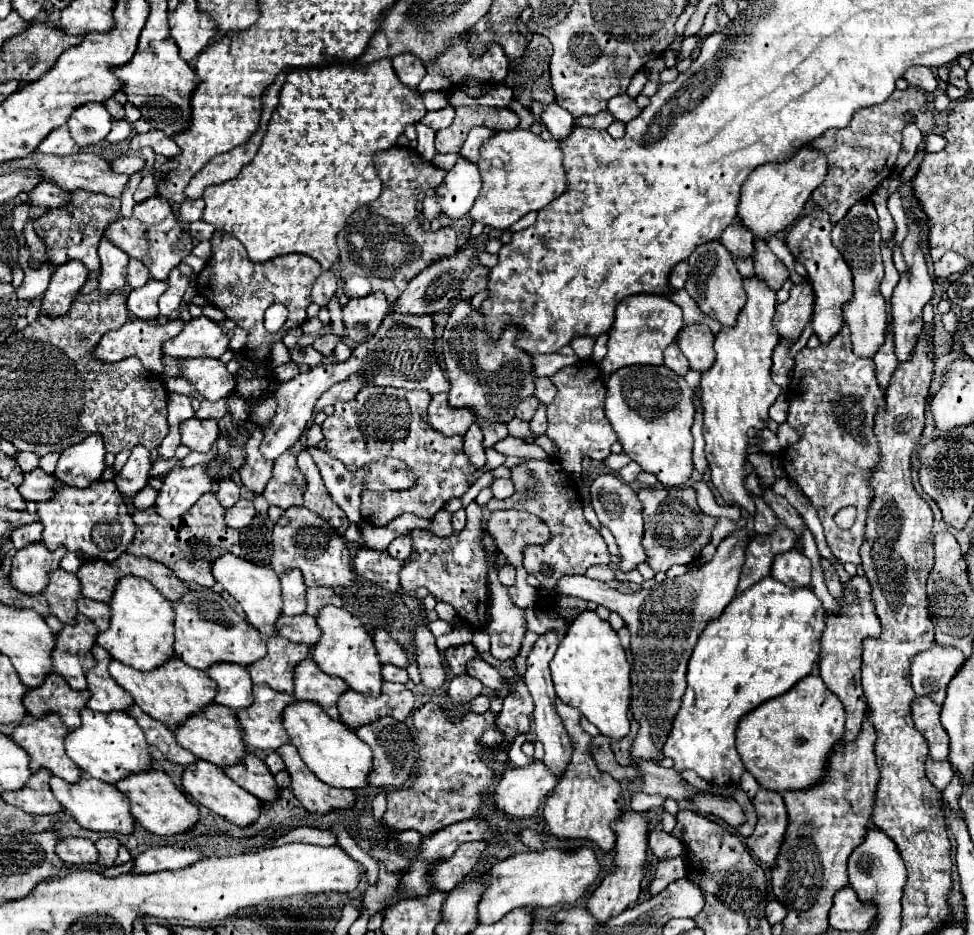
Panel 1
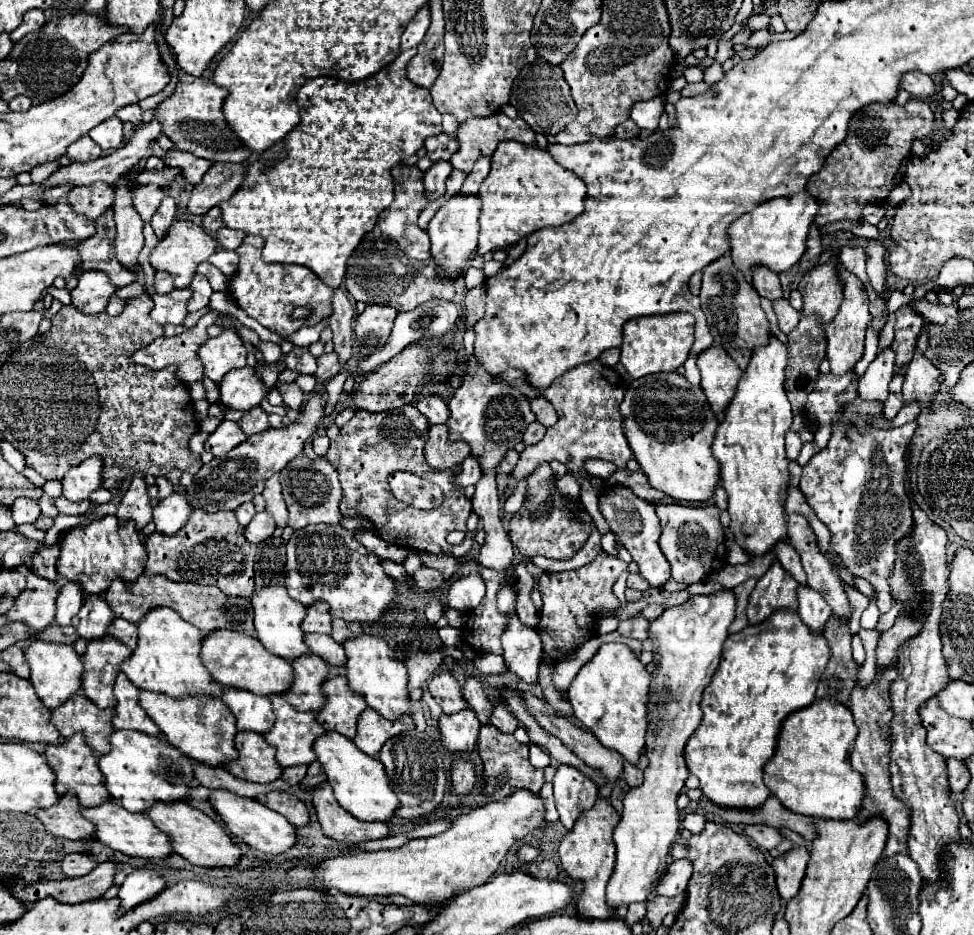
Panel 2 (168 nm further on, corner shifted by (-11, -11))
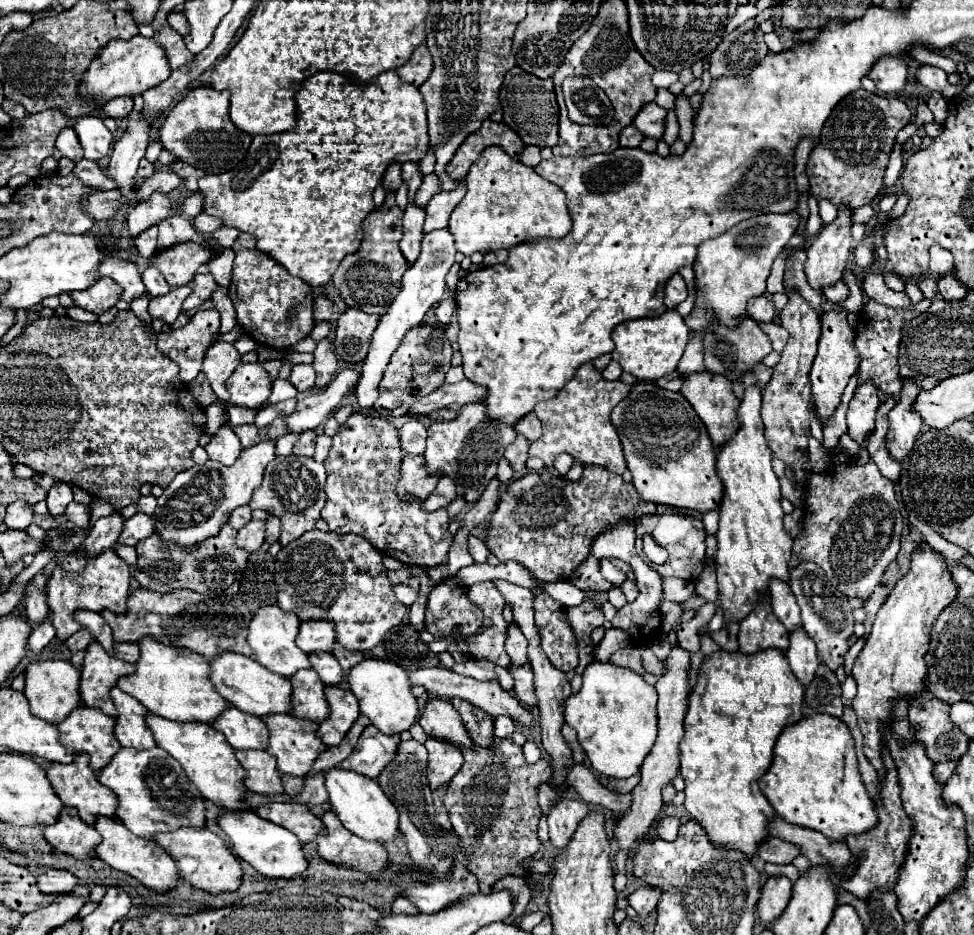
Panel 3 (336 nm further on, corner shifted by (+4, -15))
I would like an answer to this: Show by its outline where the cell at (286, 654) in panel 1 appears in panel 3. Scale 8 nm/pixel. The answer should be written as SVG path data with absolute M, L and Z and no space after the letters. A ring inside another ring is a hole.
M300 669L290 677L292 683L292 715L320 723L328 715L324 699L324 683L314 669Z

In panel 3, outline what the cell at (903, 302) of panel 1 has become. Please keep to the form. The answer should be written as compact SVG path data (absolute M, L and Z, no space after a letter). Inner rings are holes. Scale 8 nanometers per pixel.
M902 379L900 399L896 401L894 409L888 413L890 429L888 429L886 439L888 443L892 443L888 451L896 461L902 461L908 455L916 437L922 433L922 427L924 427L922 417L918 415L918 411L914 411L916 395L920 391L922 387L914 379Z

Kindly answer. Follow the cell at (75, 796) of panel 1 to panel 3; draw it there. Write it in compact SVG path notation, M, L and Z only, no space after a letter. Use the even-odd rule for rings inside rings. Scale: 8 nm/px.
M102 815L96 817L94 829L102 835L102 843L96 847L96 857L100 857L104 863L108 863L110 867L114 867L118 871L124 871L124 873L136 877L140 883L144 883L152 891L164 893L164 891L176 887L176 883L178 883L176 863L172 861L172 857L168 857L168 853L156 841L136 837L118 819L102 817Z

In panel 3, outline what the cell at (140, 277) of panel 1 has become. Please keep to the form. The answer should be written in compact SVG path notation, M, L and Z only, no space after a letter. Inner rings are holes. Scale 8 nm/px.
M146 267L142 273L142 281L144 287L148 291L150 297L158 297L158 295L166 295L170 291L170 285L166 283L166 279L160 275L160 271L156 271L154 267Z

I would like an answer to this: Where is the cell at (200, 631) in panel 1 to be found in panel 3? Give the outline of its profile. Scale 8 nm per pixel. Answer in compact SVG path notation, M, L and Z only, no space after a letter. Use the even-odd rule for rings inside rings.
M222 651L218 657L214 657L210 663L210 681L214 683L216 691L234 707L240 711L252 713L256 717L264 717L268 713L288 713L290 711L290 695L292 687L286 677L280 677L254 659L234 653L234 651Z

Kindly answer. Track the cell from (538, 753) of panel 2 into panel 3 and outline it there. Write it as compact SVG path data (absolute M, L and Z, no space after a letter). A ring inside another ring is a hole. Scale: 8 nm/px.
M526 741L524 747L522 747L522 751L524 751L524 759L526 759L526 763L536 763L536 761L540 759L540 749L536 747L534 741Z

